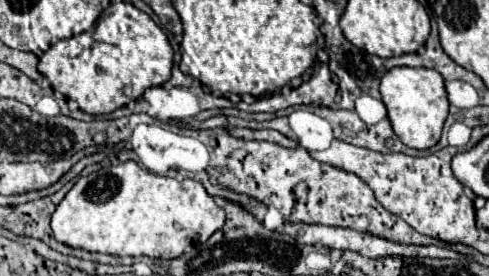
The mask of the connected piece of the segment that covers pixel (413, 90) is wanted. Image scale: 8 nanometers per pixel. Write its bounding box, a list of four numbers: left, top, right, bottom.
[380,67,448,149]

